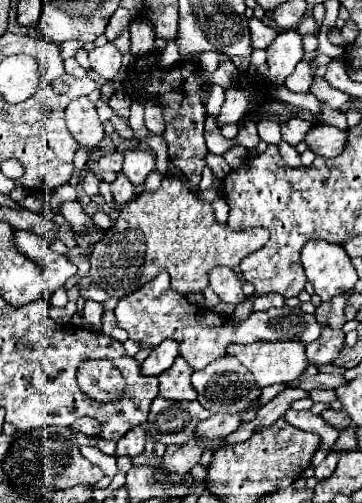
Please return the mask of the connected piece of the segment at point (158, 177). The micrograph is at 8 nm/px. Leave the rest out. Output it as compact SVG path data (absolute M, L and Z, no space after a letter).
M153 170L149 176L147 176L147 180L145 180L145 184L143 184L143 190L157 190L159 188L159 184L161 184L161 180L167 176L169 172L157 172L157 170Z

